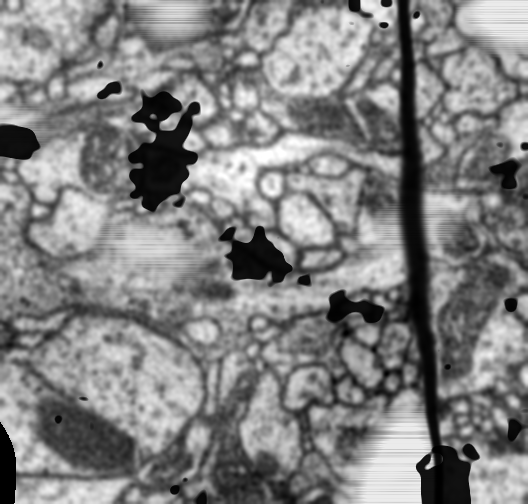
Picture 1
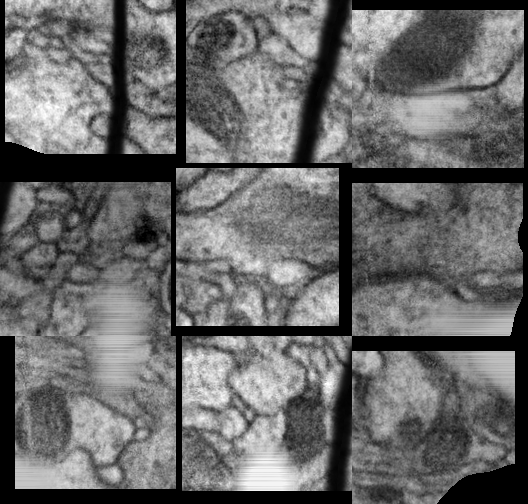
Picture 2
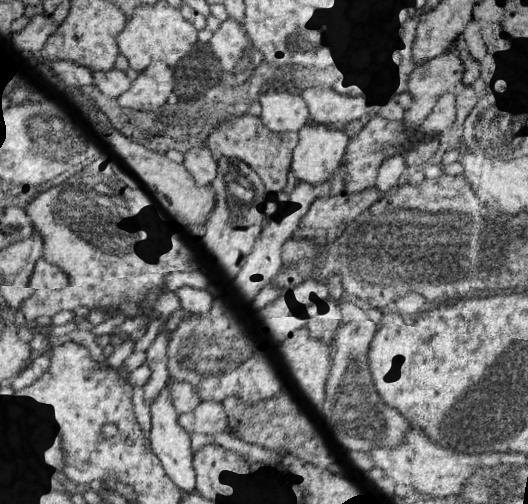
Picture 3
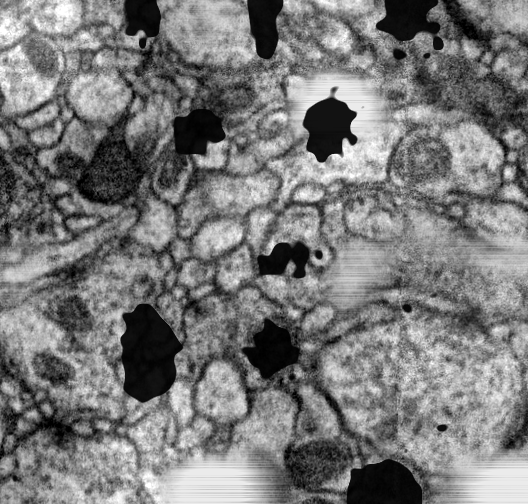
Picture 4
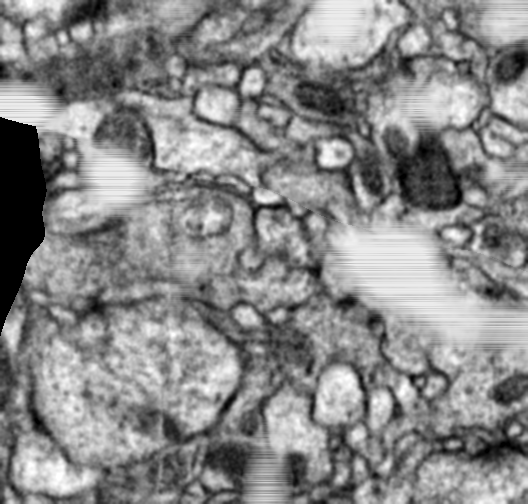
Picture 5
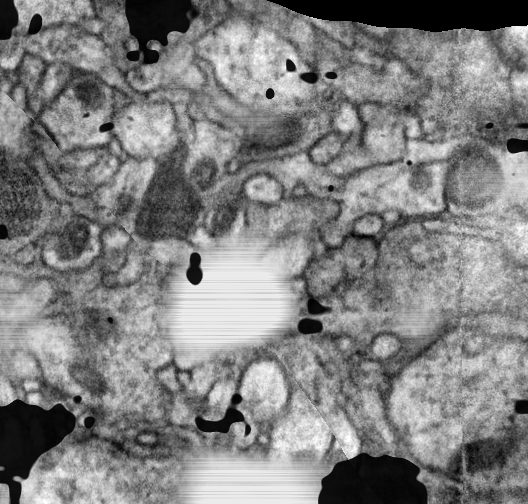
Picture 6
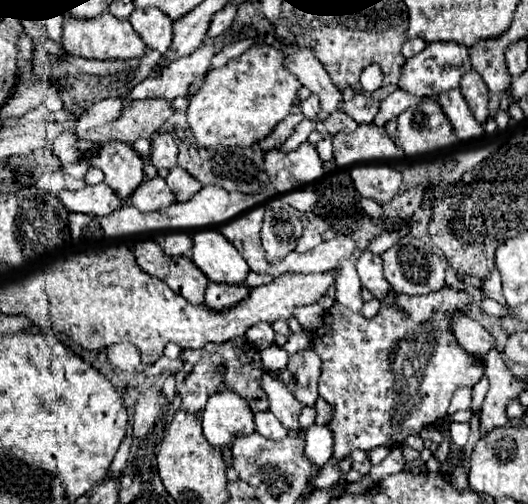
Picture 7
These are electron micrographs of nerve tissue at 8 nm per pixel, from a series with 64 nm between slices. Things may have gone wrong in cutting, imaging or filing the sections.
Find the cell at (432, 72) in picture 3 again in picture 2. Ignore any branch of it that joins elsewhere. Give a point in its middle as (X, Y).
(98, 257)

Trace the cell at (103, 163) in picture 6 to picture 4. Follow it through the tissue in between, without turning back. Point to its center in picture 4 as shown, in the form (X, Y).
(43, 138)

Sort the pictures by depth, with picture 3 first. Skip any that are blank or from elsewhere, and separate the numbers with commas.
3, 2, 1, 7, 6, 5, 4

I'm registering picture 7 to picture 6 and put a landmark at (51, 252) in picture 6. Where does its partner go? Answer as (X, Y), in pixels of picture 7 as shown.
(434, 276)

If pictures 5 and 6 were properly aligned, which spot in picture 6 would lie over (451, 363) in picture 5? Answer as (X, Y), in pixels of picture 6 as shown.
(151, 357)

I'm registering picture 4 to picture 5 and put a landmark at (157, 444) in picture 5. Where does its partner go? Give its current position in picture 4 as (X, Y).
(400, 450)

